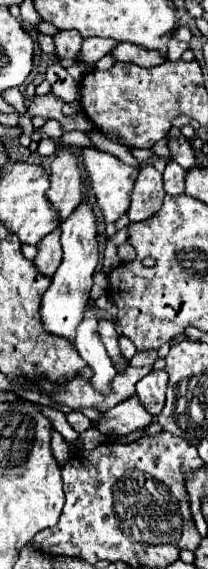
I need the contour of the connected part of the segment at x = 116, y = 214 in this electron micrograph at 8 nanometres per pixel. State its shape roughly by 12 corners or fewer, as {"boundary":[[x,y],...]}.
{"boundary":[[96,148],[82,158],[106,224],[128,212],[138,170]]}

